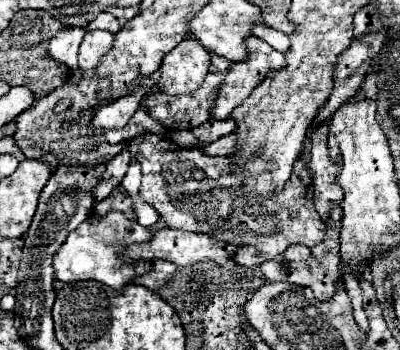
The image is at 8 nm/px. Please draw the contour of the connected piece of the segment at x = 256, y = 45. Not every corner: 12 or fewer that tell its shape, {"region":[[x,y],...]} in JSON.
{"region":[[261,38],[245,44],[249,60],[231,64],[213,110],[217,120],[261,84],[267,72],[287,64]]}

